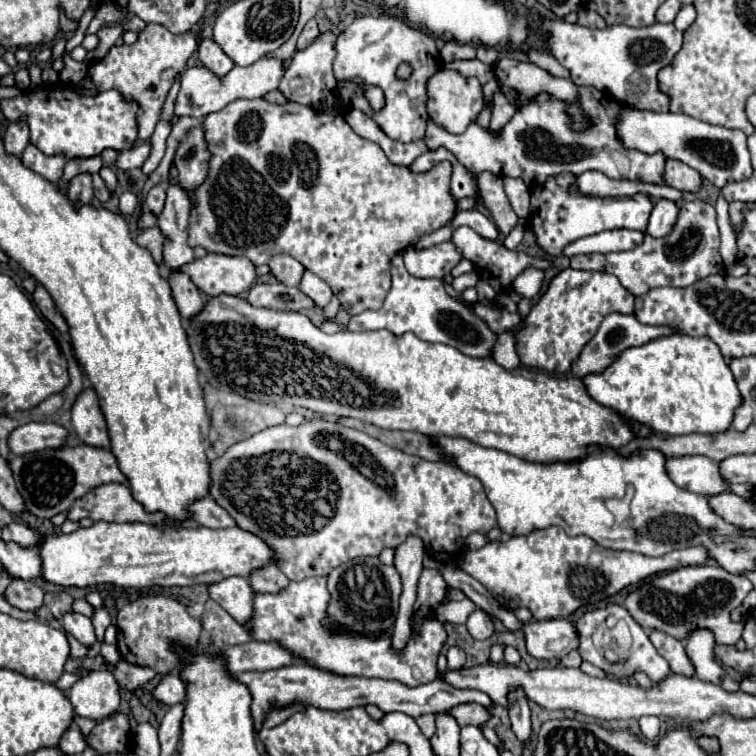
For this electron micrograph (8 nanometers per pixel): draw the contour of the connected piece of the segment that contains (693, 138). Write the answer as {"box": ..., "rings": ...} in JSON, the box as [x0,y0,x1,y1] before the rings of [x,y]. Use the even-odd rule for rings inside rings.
{"box":[614,106,752,188],"rings":[[[628,106],[620,108],[614,120],[614,128],[624,148],[638,150],[644,154],[662,152],[666,158],[680,160],[690,168],[698,170],[702,178],[710,180],[716,188],[724,188],[728,182],[744,180],[752,174],[746,134],[742,130],[712,126],[686,114],[672,114],[672,112],[658,114],[648,110],[634,110]]]}

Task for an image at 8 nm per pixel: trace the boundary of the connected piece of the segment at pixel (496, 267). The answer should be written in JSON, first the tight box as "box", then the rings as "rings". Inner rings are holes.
{"box":[452,226,552,294],"rings":[[[462,226],[458,230],[454,230],[452,234],[452,242],[458,246],[458,250],[462,252],[464,258],[468,258],[470,262],[474,262],[476,266],[476,272],[482,276],[482,280],[486,280],[488,284],[494,286],[494,290],[500,294],[504,290],[510,288],[510,284],[516,280],[516,276],[520,276],[526,268],[540,268],[540,270],[548,270],[552,268],[552,260],[546,260],[546,258],[532,258],[524,252],[516,252],[516,250],[506,250],[502,244],[496,244],[492,240],[486,240],[482,238],[480,234],[476,234],[472,228],[468,226]]]}

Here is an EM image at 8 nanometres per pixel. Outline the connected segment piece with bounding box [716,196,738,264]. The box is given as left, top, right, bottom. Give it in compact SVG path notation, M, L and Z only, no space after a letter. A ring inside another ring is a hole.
M722 196L716 202L716 214L718 214L718 228L720 228L720 256L724 264L734 264L738 246L736 246L736 236L728 222L728 202L722 200Z

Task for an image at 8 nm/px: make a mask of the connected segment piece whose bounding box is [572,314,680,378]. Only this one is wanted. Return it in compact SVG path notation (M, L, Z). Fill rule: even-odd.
M610 314L602 320L596 336L584 346L582 354L572 364L572 374L578 376L578 378L584 378L588 374L604 372L624 350L628 350L632 346L648 344L650 340L656 340L656 338L662 338L662 336L672 336L672 334L680 334L680 332L676 328L670 328L670 326L646 326L646 324L638 322L632 314Z

